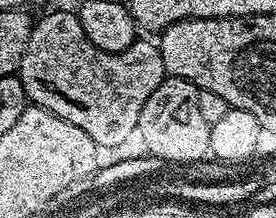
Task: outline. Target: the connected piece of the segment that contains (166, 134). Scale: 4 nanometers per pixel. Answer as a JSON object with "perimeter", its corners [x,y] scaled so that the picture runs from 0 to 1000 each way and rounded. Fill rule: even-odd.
{"perimeter":[[[598,349],[587,385],[543,422],[543,459],[514,477],[514,532],[500,532],[500,633],[522,647],[540,711],[623,743],[721,752],[757,720],[761,578],[717,495],[725,417],[688,367]]]}

